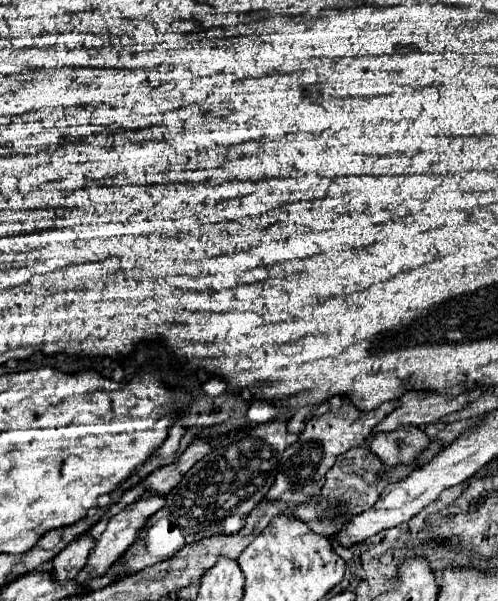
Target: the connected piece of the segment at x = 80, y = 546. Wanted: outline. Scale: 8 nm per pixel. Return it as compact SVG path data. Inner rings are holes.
M88 533L80 535L72 543L68 543L56 557L54 557L54 575L58 575L58 581L74 579L84 565L88 563L88 555L94 549L96 539Z

